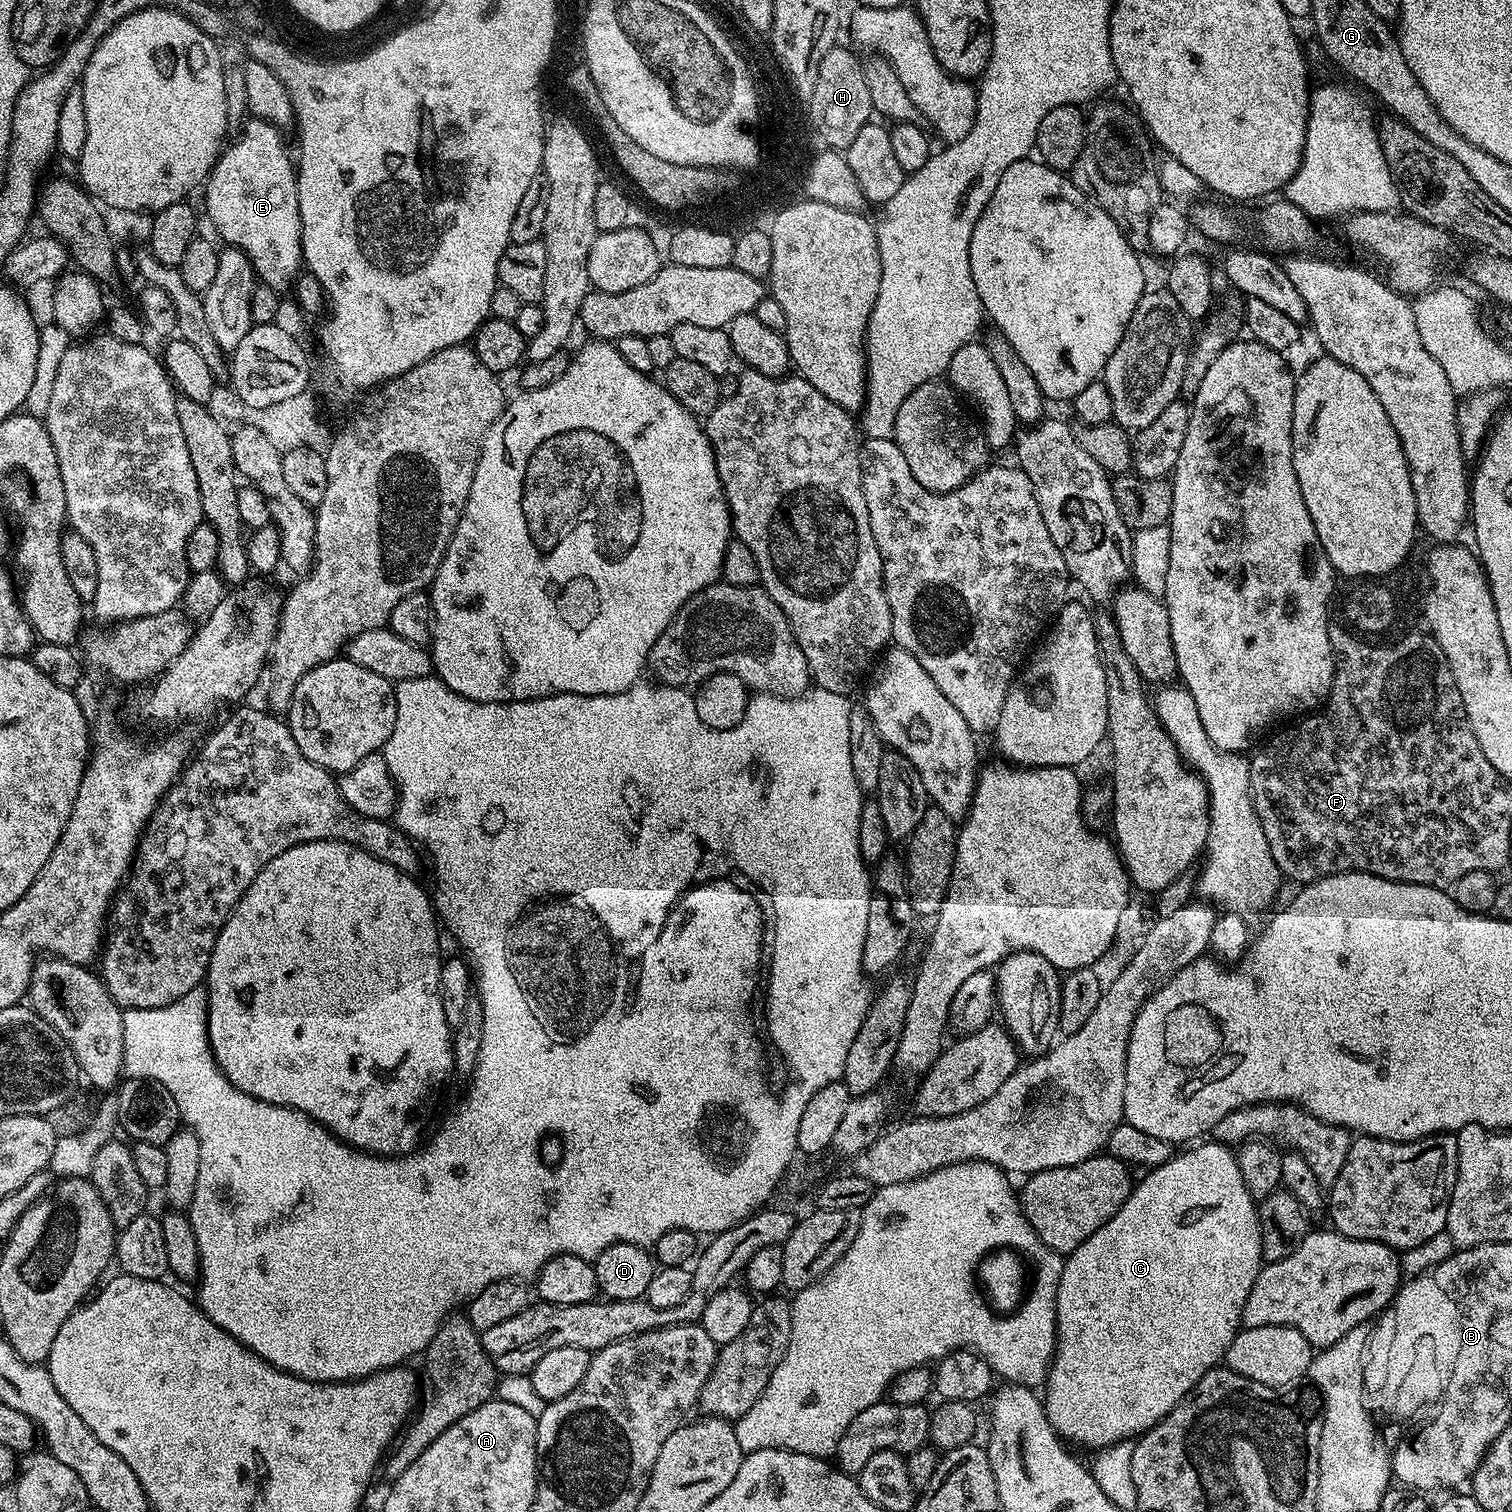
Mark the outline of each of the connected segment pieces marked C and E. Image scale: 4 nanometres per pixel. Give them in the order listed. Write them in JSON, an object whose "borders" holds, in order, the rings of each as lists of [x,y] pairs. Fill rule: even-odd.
{"borders":[[[[1197,1143],[1189,1147],[1192,1148],[1189,1152],[1184,1152],[1181,1156],[1180,1153],[1173,1155],[1170,1162],[1151,1169],[1145,1175],[1148,1177],[1133,1187],[1124,1205],[1099,1230],[1067,1253],[1062,1266],[1062,1278],[1058,1278],[1056,1295],[1056,1355],[1048,1369],[1042,1403],[1048,1421],[1052,1423],[1056,1433],[1073,1445],[1085,1444],[1091,1450],[1099,1450],[1143,1436],[1159,1420],[1166,1418],[1170,1410],[1179,1406],[1180,1401],[1200,1381],[1202,1374],[1223,1361],[1230,1342],[1234,1342],[1242,1327],[1242,1310],[1246,1306],[1246,1298],[1250,1298],[1250,1290],[1258,1278],[1264,1260],[1260,1213],[1257,1201],[1252,1199],[1250,1190],[1246,1190],[1246,1182],[1242,1182],[1236,1152],[1226,1144],[1204,1143]]],[[[248,118],[236,141],[216,159],[203,185],[204,208],[225,245],[248,255],[259,283],[284,294],[302,272],[302,222],[296,193],[294,160],[284,149],[281,129],[268,121]]]]}

